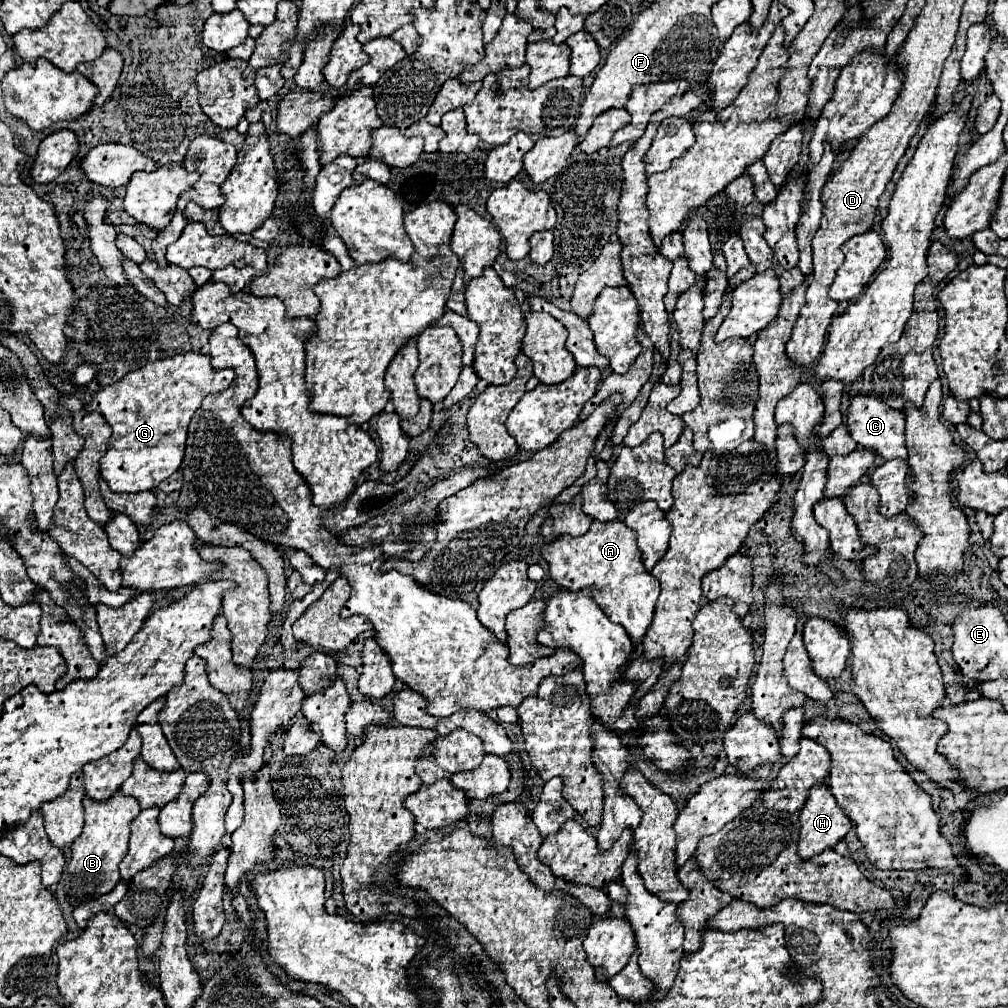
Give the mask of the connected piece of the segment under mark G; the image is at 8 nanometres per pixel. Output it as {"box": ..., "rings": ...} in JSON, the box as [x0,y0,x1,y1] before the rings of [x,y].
{"box":[88,353,234,493],"rings":[[[182,353],[148,363],[120,381],[102,387],[90,401],[88,411],[98,411],[112,427],[111,448],[100,459],[100,475],[108,487],[126,493],[148,491],[178,471],[192,415],[206,395],[226,389],[232,379],[234,371],[216,371],[208,355]]]}

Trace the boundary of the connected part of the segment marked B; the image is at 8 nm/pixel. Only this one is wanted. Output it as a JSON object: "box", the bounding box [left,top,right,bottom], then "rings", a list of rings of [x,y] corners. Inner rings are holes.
{"box":[66,793,140,907],"rings":[[[114,793],[106,801],[90,801],[84,797],[84,831],[72,843],[72,859],[68,865],[66,877],[66,901],[72,907],[78,907],[82,901],[98,899],[110,893],[118,881],[118,863],[124,859],[128,851],[128,835],[130,835],[130,821],[140,813],[140,805],[134,797],[126,797]]]}

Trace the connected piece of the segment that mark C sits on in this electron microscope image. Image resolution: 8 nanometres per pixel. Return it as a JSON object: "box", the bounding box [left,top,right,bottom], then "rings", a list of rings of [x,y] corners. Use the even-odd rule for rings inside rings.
{"box":[848,397,908,457],"rings":[[[854,397],[848,407],[848,429],[852,433],[852,439],[866,447],[872,449],[878,457],[906,457],[908,449],[904,443],[904,413],[898,409],[888,407],[886,403],[874,399],[874,397]]]}

